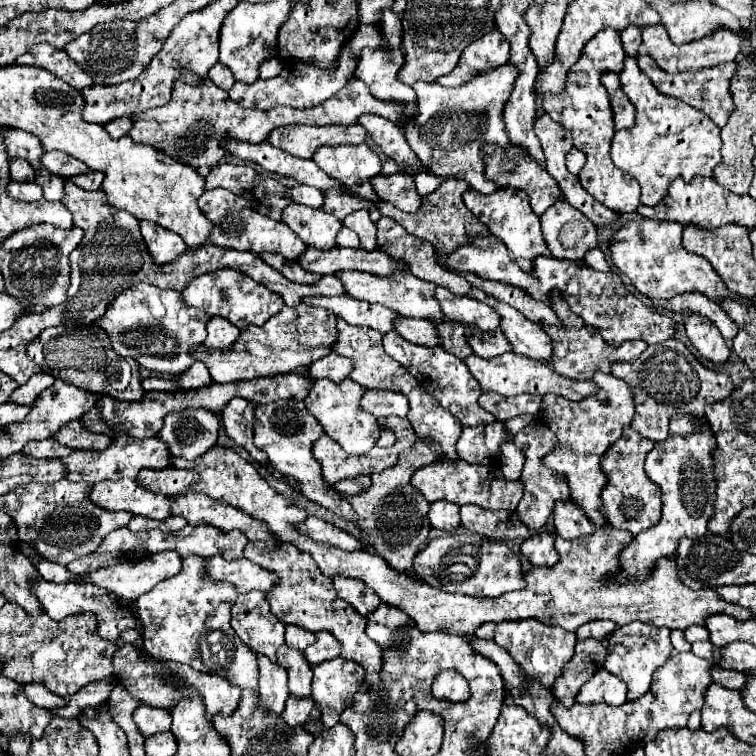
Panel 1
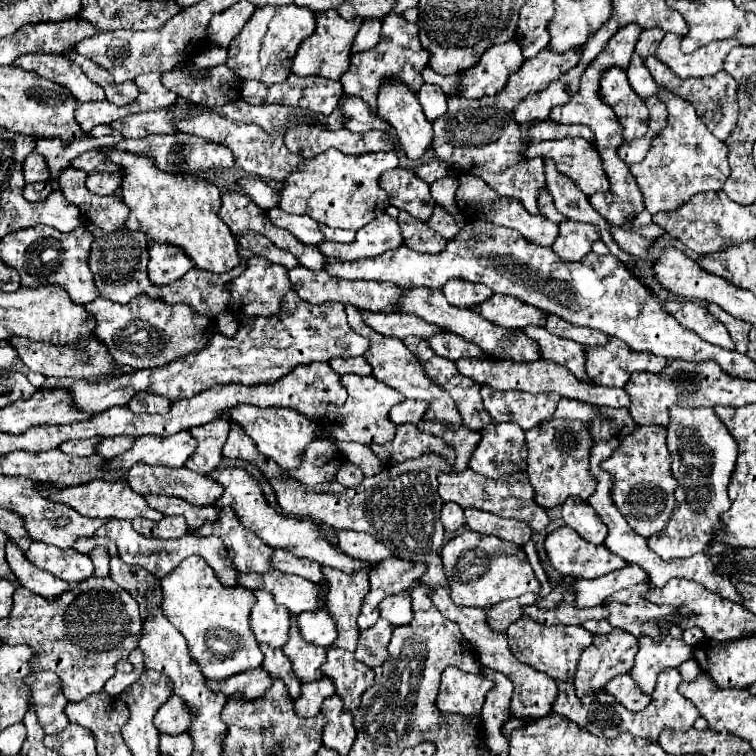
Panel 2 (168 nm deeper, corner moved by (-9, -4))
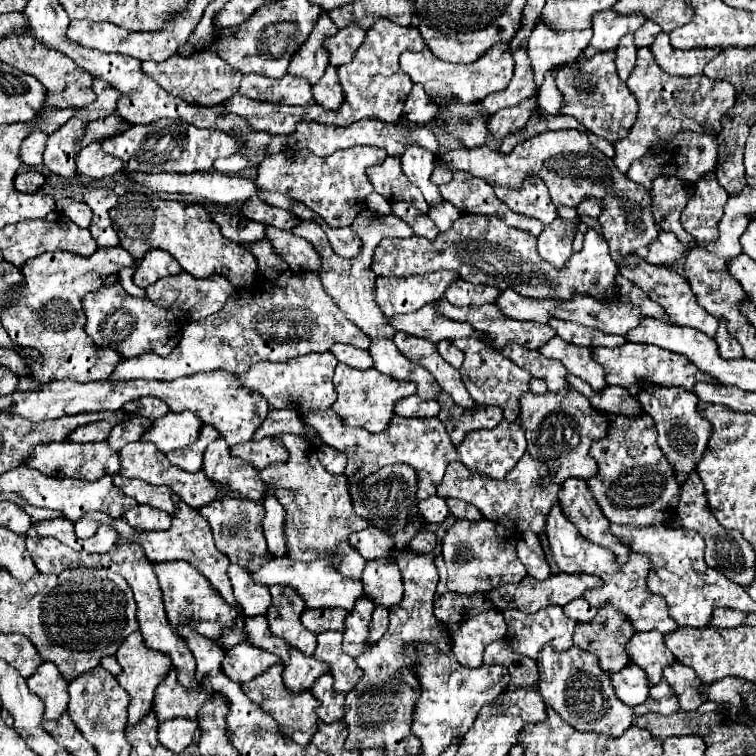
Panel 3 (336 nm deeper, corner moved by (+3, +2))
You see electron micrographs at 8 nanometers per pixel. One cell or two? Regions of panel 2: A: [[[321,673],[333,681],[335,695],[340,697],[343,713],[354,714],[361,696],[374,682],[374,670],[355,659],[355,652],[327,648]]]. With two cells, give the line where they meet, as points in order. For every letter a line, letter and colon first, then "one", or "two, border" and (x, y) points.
A: one

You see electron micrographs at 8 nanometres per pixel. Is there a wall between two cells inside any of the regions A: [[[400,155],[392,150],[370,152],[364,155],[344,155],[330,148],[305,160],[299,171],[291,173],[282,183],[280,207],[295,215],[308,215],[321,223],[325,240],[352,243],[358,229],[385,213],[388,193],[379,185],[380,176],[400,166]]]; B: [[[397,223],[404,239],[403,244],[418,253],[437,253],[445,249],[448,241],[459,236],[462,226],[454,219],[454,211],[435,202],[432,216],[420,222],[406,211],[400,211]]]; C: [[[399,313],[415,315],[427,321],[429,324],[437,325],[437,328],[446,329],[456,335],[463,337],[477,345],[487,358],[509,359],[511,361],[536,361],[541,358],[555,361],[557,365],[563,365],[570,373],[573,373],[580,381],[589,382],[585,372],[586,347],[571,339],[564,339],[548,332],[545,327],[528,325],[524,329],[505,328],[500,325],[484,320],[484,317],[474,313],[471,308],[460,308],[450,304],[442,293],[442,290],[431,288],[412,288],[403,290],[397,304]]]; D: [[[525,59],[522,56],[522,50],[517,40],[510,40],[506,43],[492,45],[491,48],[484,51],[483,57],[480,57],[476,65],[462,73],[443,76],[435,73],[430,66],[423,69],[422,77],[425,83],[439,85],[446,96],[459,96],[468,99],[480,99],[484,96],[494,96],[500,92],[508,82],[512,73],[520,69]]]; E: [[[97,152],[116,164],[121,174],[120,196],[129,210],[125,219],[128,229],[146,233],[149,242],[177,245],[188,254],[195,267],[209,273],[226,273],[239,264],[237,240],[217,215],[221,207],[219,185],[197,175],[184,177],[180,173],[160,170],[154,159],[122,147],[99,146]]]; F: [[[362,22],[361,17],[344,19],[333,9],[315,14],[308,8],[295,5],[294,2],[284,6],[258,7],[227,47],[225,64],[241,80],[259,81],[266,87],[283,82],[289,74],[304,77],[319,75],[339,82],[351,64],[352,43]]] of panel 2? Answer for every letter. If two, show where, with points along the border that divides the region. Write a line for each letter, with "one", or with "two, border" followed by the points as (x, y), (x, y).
A: two, border (321, 225), (350, 229), (355, 232)
B: two, border (424, 224), (436, 232), (447, 241)
C: two, border (520, 330), (535, 342), (541, 357)
D: one
E: one
F: two, border (316, 14), (313, 31), (299, 43), (293, 54), (290, 68), (291, 73)

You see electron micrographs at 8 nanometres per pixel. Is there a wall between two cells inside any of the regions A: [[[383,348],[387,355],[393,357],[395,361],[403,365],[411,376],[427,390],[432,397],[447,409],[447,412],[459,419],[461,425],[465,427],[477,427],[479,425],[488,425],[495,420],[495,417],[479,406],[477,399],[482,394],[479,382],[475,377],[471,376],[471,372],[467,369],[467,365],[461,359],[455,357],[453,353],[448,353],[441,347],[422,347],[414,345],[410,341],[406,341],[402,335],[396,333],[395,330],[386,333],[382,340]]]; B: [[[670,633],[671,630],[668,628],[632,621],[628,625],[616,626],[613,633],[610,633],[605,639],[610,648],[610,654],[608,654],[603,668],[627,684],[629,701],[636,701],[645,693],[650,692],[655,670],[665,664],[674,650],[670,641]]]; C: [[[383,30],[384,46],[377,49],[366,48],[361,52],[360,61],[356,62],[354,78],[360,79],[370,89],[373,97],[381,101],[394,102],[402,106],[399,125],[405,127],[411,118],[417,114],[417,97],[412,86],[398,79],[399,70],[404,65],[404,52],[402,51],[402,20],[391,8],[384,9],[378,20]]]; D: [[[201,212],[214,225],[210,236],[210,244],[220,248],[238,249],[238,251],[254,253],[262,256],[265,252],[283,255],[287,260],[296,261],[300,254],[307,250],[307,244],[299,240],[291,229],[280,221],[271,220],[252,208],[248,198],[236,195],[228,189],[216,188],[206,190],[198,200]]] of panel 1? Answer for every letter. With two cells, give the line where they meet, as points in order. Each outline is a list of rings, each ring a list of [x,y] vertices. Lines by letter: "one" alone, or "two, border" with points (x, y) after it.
A: one
B: one
C: one
D: one

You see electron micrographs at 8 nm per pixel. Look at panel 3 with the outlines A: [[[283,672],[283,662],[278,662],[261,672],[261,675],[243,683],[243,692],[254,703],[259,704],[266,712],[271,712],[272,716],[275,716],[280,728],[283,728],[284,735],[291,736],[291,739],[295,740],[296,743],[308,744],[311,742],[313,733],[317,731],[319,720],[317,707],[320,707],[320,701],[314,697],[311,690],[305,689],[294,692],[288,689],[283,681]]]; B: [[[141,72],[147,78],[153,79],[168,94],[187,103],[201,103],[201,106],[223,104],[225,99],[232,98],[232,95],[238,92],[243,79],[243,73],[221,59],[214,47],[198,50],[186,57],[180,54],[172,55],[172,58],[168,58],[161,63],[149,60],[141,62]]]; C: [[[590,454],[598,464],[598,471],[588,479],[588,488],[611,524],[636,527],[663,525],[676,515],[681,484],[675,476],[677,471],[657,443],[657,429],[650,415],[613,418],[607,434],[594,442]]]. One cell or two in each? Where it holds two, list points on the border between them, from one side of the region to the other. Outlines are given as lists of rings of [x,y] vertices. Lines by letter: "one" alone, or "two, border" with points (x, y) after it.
A: one
B: one
C: one

